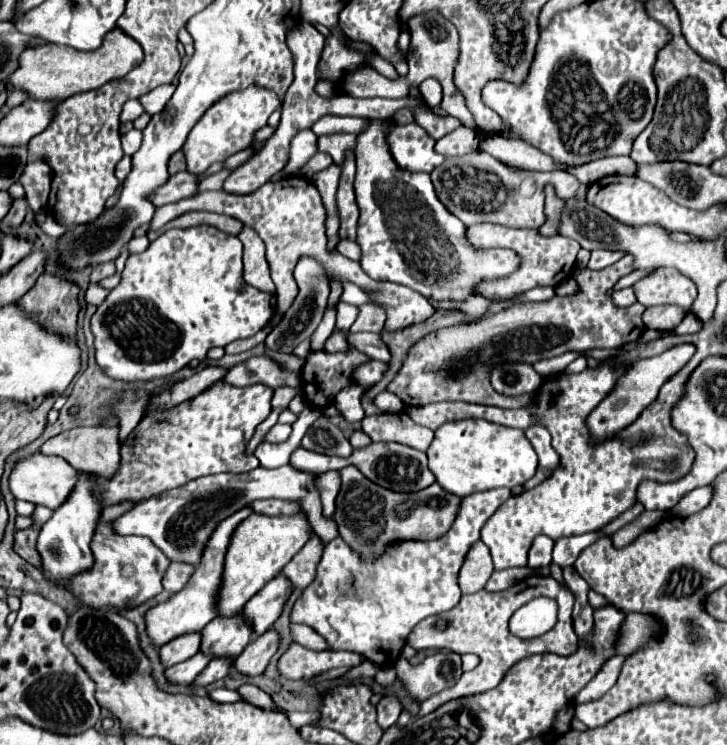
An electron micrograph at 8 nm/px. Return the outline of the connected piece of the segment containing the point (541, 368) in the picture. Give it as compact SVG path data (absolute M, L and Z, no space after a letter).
M564 353L564 355L554 357L554 359L542 359L534 365L534 369L542 375L548 375L548 377L560 375L566 369L566 365L570 365L576 357L578 357L578 353Z

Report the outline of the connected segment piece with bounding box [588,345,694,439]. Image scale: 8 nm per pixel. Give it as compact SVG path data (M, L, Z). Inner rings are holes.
M678 345L672 347L668 351L664 351L658 357L648 357L642 361L634 361L628 365L628 369L618 377L614 391L602 401L602 405L598 405L590 415L588 415L588 427L592 431L594 439L602 439L606 435L616 433L618 429L624 429L626 425L630 425L640 413L642 409L656 399L658 389L672 377L672 373L676 373L678 369L682 369L682 365L686 365L686 361L694 355L694 347L692 345Z

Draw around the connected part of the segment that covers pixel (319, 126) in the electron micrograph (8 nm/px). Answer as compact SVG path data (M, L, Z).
M324 115L312 125L314 133L360 133L366 127L366 119L358 117L334 117Z

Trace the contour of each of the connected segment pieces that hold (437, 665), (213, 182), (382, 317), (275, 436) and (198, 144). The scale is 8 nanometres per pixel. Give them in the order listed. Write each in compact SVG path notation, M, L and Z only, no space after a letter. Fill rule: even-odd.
M438 651L426 657L420 665L410 667L408 661L400 657L396 661L396 671L408 693L416 701L424 701L430 695L456 685L462 677L462 659L454 651Z
M224 169L224 171L218 171L218 173L210 175L210 177L206 177L204 181L200 182L198 193L203 190L221 190L228 175L230 175L230 171L226 171L226 169Z
M362 305L360 315L350 328L350 332L382 333L386 321L386 311L376 305Z
M276 423L276 425L270 429L270 433L266 435L266 441L270 441L270 443L282 443L282 441L286 441L286 439L290 437L290 433L292 433L292 427L290 427L290 425Z
M252 85L244 91L236 91L236 93L222 97L216 105L210 107L210 111L206 111L202 115L202 119L194 125L194 129L188 135L188 141L182 147L182 151L186 155L188 171L194 173L194 175L200 175L212 163L224 161L226 157L248 149L254 141L254 133L266 125L270 113L278 105L280 105L280 101L278 101L276 93L262 89L262 87L258 89L256 85Z

